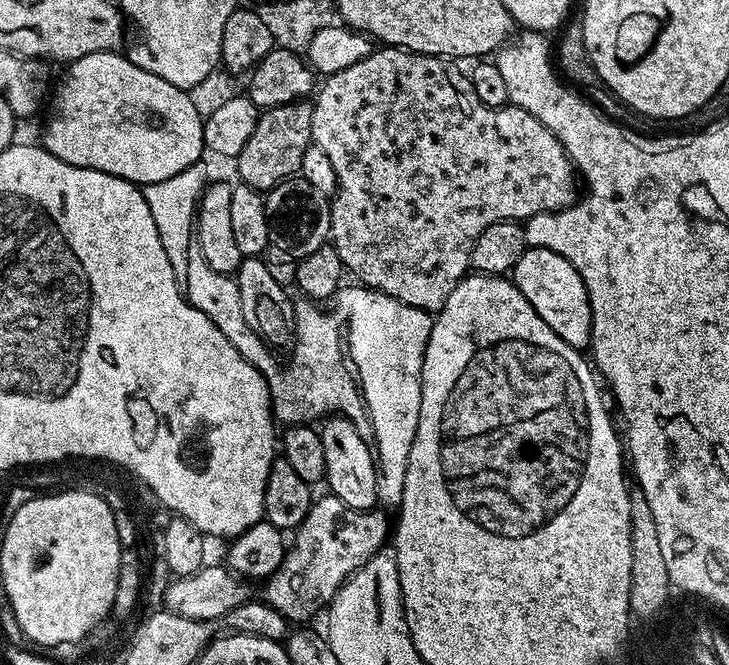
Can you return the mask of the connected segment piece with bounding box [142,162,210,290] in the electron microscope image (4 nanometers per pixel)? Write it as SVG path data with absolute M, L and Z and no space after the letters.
M204 162L190 165L178 174L163 179L162 182L143 185L146 206L150 206L150 215L154 218L154 226L158 226L158 238L162 238L162 250L166 250L166 258L170 258L170 267L174 269L174 278L180 289L186 286L186 266L190 262L190 242L194 238L196 209L200 203L200 193L208 187L210 177Z

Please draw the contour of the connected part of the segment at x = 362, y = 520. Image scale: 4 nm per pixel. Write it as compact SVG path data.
M324 494L322 498L317 497L313 501L311 510L307 512L306 518L295 529L294 542L292 544L291 541L289 548L285 551L278 570L268 577L263 585L265 588L262 596L265 603L274 606L284 616L284 619L291 623L307 623L309 621L307 619L314 615L320 606L322 608L331 603L337 590L353 573L360 569L373 554L385 547L384 542L387 536L389 539L392 522L381 510L380 508L372 509L369 512L354 510L352 507L347 507L340 498L331 494Z

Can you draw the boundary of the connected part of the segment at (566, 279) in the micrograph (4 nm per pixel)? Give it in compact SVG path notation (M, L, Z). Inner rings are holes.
M528 248L513 266L510 279L519 292L528 299L532 309L546 322L550 332L558 334L562 342L572 348L584 350L592 343L592 311L588 291L574 266L554 254L554 250Z

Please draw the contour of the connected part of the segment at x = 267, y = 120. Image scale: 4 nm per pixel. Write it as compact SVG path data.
M297 102L294 104L283 104L277 108L261 111L254 126L254 134L242 146L240 155L235 157L234 164L240 171L239 179L257 190L271 190L282 181L295 177L300 171L302 154L306 154L308 145L312 143L312 104L308 102Z

